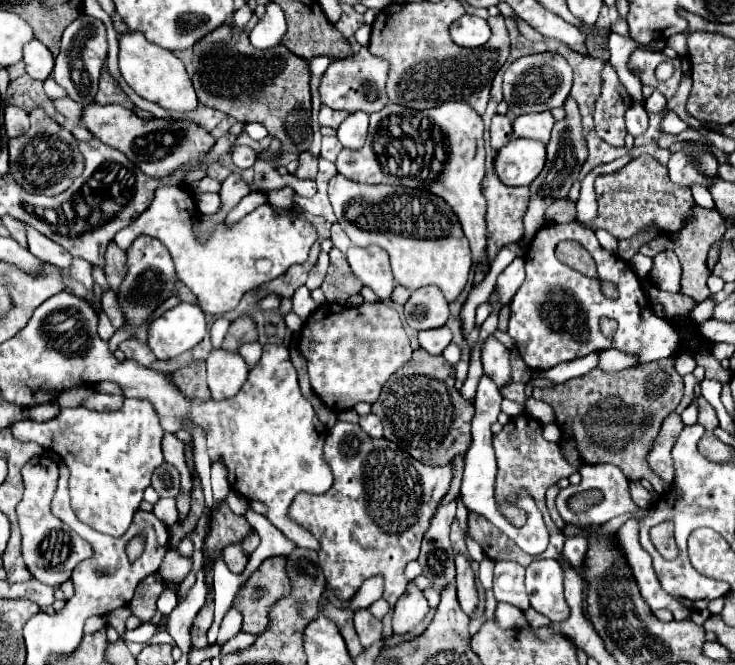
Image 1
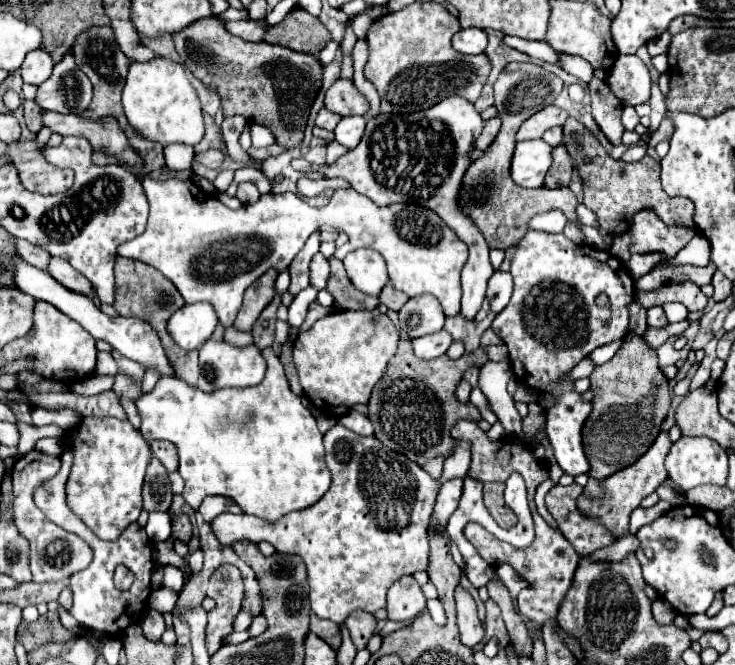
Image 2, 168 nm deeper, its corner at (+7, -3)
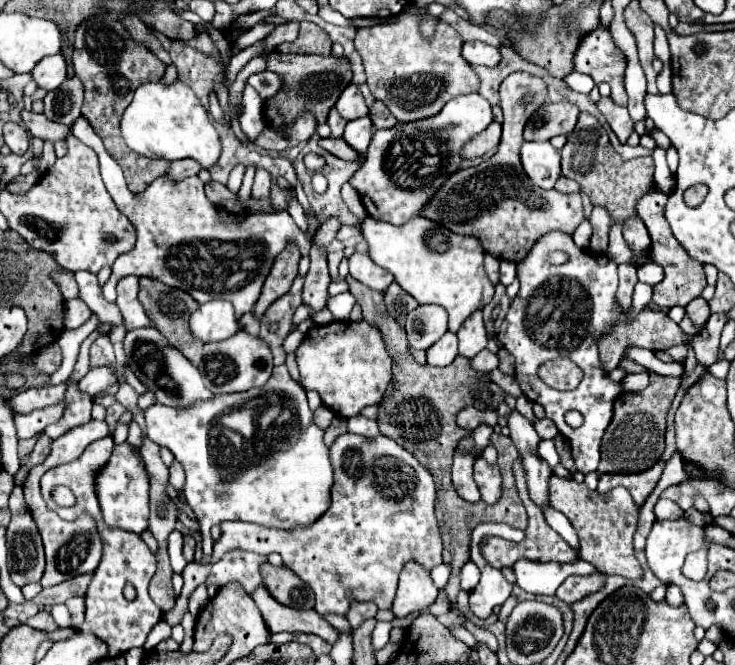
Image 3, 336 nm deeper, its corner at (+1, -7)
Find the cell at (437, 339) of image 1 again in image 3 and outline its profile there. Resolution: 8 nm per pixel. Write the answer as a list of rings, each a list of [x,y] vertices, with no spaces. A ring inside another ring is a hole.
[[[446,332],[428,352],[426,360],[430,366],[448,366],[458,356],[458,338],[452,332]]]

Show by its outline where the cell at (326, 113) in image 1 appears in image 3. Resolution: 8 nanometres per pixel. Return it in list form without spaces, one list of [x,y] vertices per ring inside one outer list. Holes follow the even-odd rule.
[[[332,108],[330,114],[328,114],[328,122],[326,122],[330,128],[332,128],[332,136],[334,138],[340,138],[342,132],[344,132],[344,126],[346,126],[346,120]]]

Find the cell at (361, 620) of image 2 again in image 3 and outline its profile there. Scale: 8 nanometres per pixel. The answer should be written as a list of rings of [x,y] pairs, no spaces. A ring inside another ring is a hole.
[[[354,602],[350,612],[348,612],[348,622],[352,628],[358,628],[366,618],[374,618],[376,616],[376,606],[372,602]]]

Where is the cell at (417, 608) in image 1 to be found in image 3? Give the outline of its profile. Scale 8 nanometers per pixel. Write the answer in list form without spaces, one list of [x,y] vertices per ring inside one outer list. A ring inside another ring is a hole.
[[[408,562],[400,574],[392,612],[396,618],[422,612],[436,600],[436,596],[438,596],[438,588],[434,586],[430,574],[422,570],[416,562]]]

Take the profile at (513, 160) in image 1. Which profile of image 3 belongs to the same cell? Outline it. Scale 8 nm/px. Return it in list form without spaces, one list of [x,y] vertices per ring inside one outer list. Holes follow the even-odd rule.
[[[524,142],[520,154],[530,182],[544,190],[554,188],[560,178],[560,152],[550,142]]]

